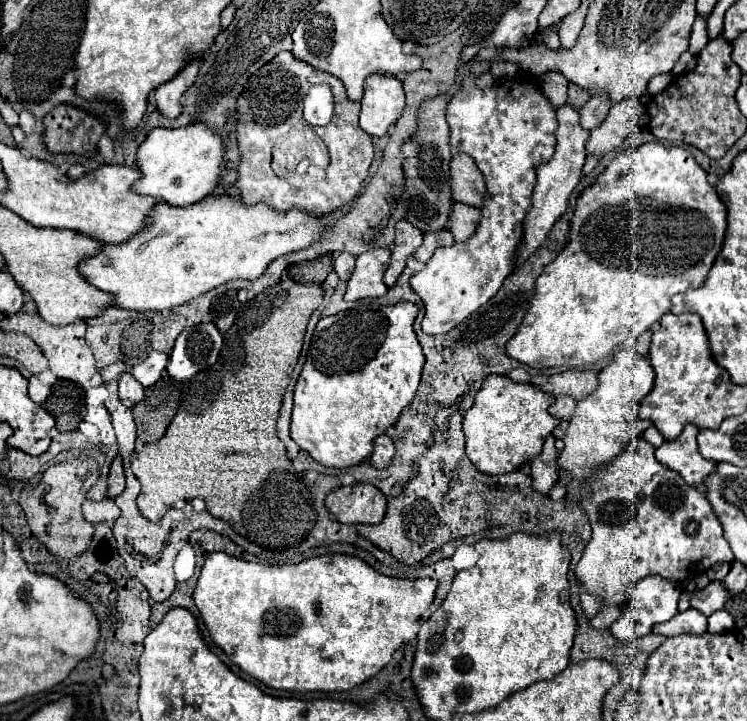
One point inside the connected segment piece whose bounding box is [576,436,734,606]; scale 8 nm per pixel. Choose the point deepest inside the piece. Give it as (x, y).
(645, 520)

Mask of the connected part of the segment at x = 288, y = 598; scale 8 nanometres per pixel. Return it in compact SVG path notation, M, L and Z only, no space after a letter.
M226 552L208 554L194 600L212 640L246 674L262 684L290 692L348 692L376 676L402 646L406 630L430 608L436 580L400 580L378 574L364 560L326 554L290 566L264 566Z

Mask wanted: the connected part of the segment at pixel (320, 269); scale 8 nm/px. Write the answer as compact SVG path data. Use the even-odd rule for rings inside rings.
M320 256L316 260L300 262L300 264L294 264L288 268L288 274L302 284L306 284L306 282L322 284L330 272L332 272L332 256Z

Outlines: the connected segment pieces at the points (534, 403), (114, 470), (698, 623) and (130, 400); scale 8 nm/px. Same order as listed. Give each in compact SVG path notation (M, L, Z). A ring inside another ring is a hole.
M490 374L476 392L474 404L466 410L462 432L466 436L466 456L486 474L504 474L518 470L520 464L530 462L542 450L546 436L560 424L548 414L554 398L534 384L520 384L502 374Z
M116 456L112 466L110 466L110 476L108 476L108 496L116 498L124 492L124 470L122 470L122 458Z
M686 610L674 616L672 620L654 626L654 634L662 636L680 636L680 634L704 634L706 632L706 616L696 610Z
M124 372L118 380L118 396L120 396L122 404L134 406L144 398L144 388L138 386L138 382L132 378L130 372Z

